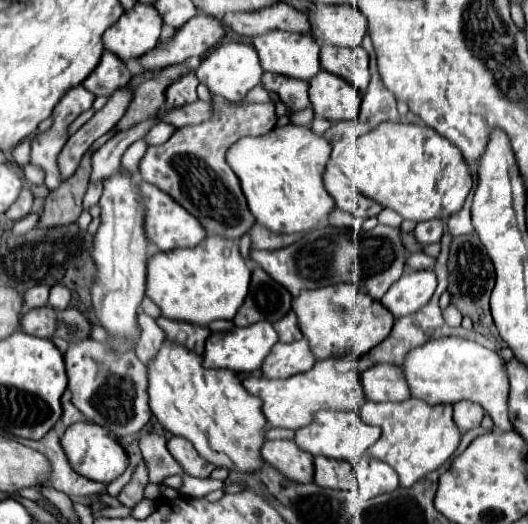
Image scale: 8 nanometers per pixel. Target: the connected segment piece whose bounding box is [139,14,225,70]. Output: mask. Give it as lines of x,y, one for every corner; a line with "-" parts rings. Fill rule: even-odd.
195,14
185,26
181,26
181,30
177,30
171,40
159,42
159,46
155,46
153,52
141,56
139,62
145,70
157,70
185,62
189,56
205,56
223,40
223,36
225,28
221,20

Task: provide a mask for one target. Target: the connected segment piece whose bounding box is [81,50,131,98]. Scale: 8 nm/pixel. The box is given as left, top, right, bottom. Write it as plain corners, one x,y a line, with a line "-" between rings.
105,50
101,62
89,74
89,78
85,78
85,82
81,86
85,86
95,96
109,98
113,94
113,90
125,86
129,80
131,80
131,74
129,74
127,66
113,52

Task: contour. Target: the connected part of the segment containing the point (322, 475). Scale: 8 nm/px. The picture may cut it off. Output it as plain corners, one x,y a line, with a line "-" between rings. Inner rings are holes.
325,456
315,458
315,482
323,488
333,488
333,490
357,488
357,480
351,464
345,460
333,460

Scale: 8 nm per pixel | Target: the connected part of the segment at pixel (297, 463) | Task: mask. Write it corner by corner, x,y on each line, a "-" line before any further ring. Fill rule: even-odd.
271,440
261,450
263,460
293,482
313,482
313,456
297,448
293,440

